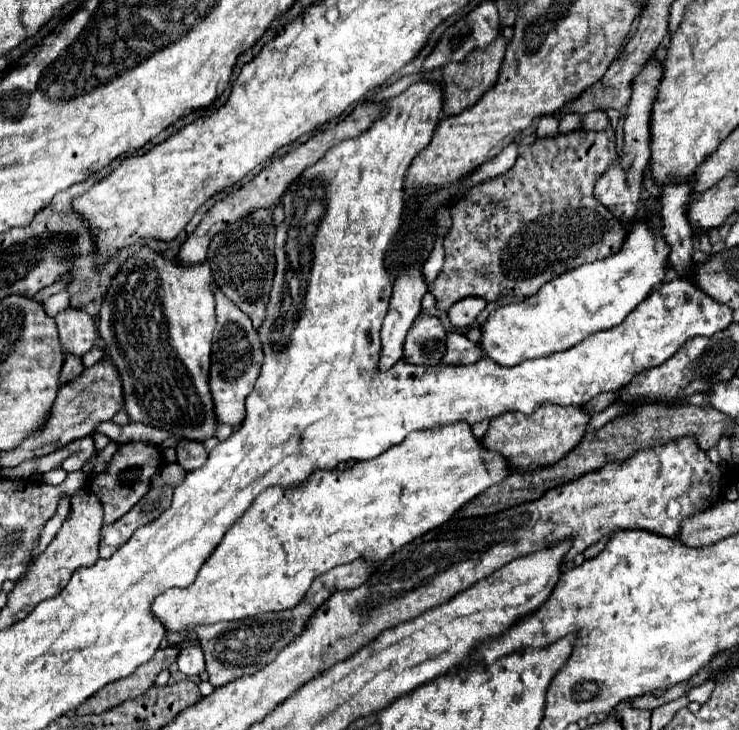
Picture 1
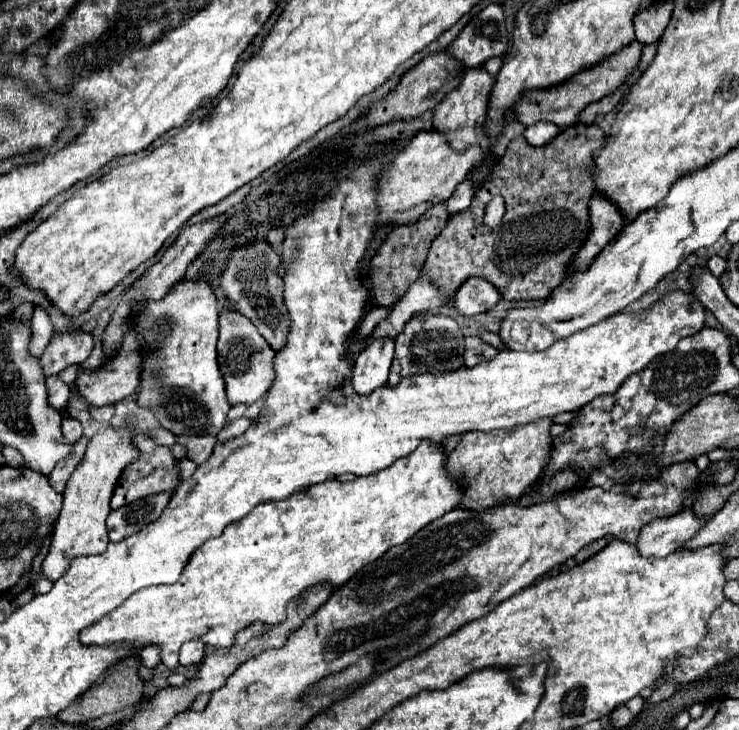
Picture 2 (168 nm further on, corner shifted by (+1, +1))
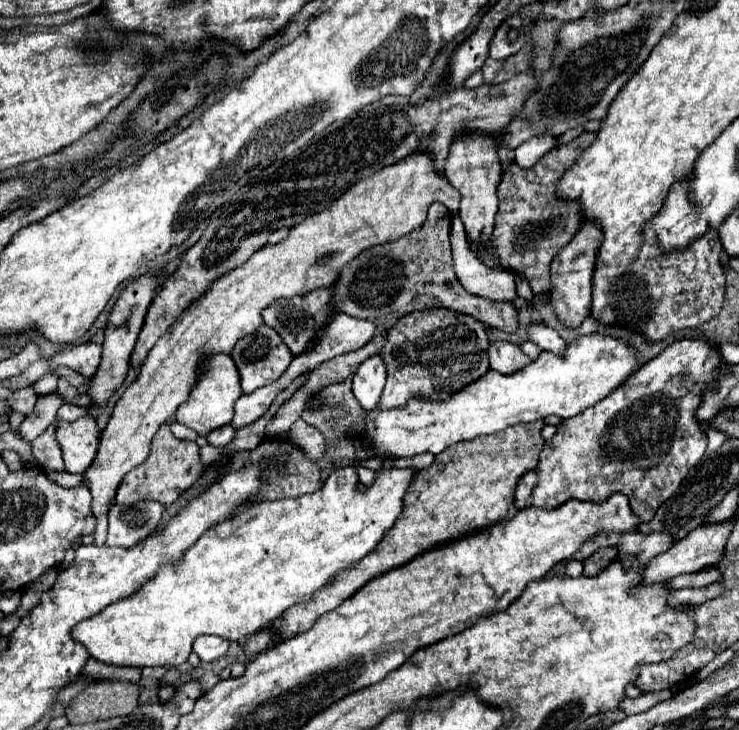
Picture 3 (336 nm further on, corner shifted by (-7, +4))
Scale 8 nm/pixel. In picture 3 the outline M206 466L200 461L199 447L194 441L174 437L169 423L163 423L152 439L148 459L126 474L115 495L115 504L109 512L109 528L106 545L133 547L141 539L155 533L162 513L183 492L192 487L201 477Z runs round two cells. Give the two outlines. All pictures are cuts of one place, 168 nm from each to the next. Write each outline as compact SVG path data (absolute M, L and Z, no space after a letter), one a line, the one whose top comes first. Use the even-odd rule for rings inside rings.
M163 423L152 439L148 459L126 474L115 495L115 503L120 505L138 501L156 501L165 507L174 503L183 492L192 487L201 477L206 466L200 461L199 447L194 441L174 437L169 423Z
M148 500L113 504L109 512L106 545L128 548L148 538L155 533L166 508L162 503Z

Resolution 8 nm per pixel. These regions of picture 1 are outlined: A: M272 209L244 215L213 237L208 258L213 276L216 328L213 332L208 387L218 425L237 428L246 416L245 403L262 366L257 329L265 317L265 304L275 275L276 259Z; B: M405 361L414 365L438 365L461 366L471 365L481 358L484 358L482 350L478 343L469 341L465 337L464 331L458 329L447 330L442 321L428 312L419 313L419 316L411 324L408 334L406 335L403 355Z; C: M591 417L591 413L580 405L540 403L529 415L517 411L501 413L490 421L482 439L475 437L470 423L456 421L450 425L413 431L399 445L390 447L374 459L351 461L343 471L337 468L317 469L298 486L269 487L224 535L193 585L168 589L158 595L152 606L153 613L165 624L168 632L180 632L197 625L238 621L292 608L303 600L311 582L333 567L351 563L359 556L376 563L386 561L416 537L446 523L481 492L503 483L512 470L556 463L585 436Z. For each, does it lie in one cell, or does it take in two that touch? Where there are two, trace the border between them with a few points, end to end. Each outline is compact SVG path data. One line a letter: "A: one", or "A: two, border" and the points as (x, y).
A: two, border (213, 286), (216, 285), (250, 318), (256, 330)
B: two, border (449, 331), (445, 335), (444, 350), (441, 353), (440, 359), (441, 363)
C: two, border (482, 439), (482, 443), (488, 449), (500, 452), (508, 460), (509, 466), (512, 469)

